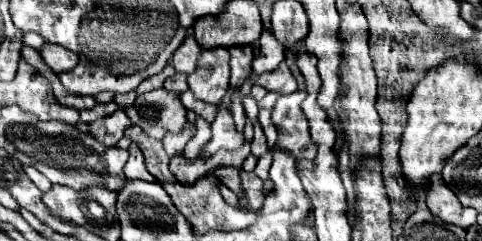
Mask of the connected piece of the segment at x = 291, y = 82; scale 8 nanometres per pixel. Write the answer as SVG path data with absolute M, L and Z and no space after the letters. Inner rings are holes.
M280 63L274 71L266 71L266 73L258 75L256 83L264 85L268 91L280 91L282 95L294 93L298 89L296 79L294 79L294 75L286 63Z

